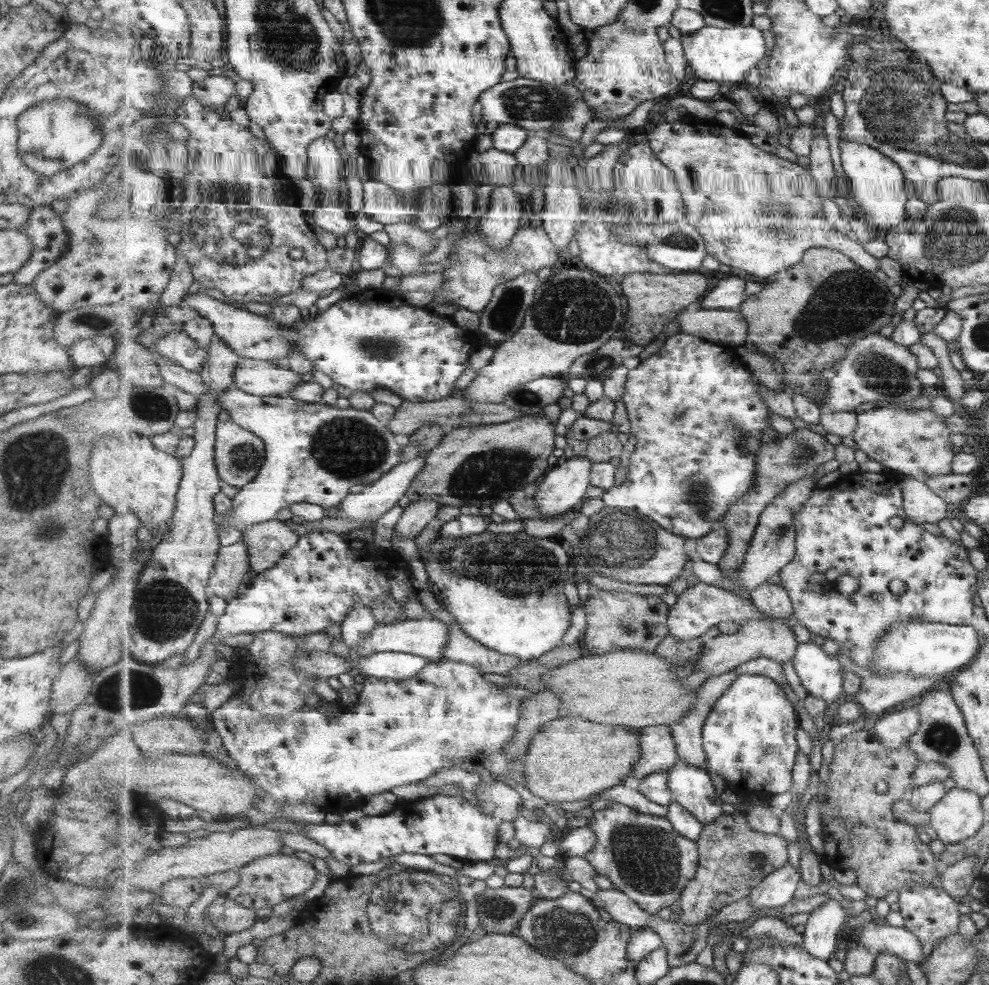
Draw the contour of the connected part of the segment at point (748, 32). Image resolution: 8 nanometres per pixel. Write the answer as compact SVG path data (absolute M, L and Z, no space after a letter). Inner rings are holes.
M706 24L701 30L682 36L681 39L689 66L697 80L726 83L732 87L744 85L749 70L757 67L767 56L765 36L753 25L719 28Z

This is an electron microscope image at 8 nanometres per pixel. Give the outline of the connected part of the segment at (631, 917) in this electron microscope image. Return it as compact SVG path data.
M599 889L592 898L593 905L605 910L612 920L627 924L631 928L651 926L653 916L641 909L631 897L617 889Z

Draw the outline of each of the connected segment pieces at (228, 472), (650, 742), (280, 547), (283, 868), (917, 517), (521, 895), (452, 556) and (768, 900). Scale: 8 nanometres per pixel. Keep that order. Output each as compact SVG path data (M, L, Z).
M231 419L226 422L219 422L216 433L216 463L220 477L226 483L242 489L253 482L264 467L267 456L264 440L261 440L261 437L253 434L253 432L239 427Z
M669 725L640 729L641 760L635 764L633 776L642 780L653 773L669 772L677 762L679 753Z
M268 520L242 532L247 543L249 564L254 574L273 568L299 542L300 536L285 521Z
M283 853L264 856L246 864L240 870L241 882L228 893L232 900L245 908L259 910L262 908L273 908L281 902L289 901L293 896L305 894L313 888L318 879L318 870L314 864L309 864L301 858L287 856Z
M905 475L900 478L904 492L904 509L907 516L919 524L937 524L945 518L947 508L939 496L935 496L921 478Z
M486 887L475 897L479 924L487 933L517 936L521 920L537 902L533 890L524 887Z
M489 531L483 532L483 534L476 534L460 539L437 539L428 550L428 556L422 561L425 563L427 572L429 573L429 584L431 589L429 592L434 593L436 601L444 608L445 611L449 611L459 627L475 639L483 646L497 651L503 655L515 656L524 662L533 661L535 659L542 658L547 652L553 651L555 648L561 647L561 638L563 634L567 632L571 624L571 610L569 610L569 600L565 596L565 582L571 581L571 572L569 572L569 549L563 542L557 543L550 538L538 538L530 536L529 534L519 531L517 533L493 533Z
M787 862L752 890L749 900L756 910L783 908L793 898L796 898L796 892L801 881L802 873L799 874L795 865Z

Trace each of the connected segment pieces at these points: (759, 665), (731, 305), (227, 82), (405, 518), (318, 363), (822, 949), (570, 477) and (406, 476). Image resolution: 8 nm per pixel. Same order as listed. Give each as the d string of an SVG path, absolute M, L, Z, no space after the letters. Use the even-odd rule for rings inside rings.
M761 657L755 660L749 660L749 662L739 666L735 671L738 672L737 676L750 674L754 676L767 676L773 678L773 682L785 692L787 700L793 704L793 707L795 707L796 710L796 702L799 698L797 697L797 694L793 692L791 684L789 684L789 680L787 680L787 676L785 676L785 670L783 670L783 666L781 666L779 662L776 662L771 658Z
M742 274L727 278L727 280L720 280L713 292L700 302L701 307L707 310L739 311L740 306L745 302L745 282L748 281L743 280L741 276L748 278Z
M214 73L207 78L194 81L193 92L206 107L222 107L229 102L229 98L236 94L237 81L233 77L225 77L223 74Z
M431 499L406 502L393 532L402 538L417 538L427 528L427 524L437 516L441 507L442 504Z
M199 291L187 294L183 300L186 305L209 319L216 331L239 356L244 359L271 361L285 360L293 349L301 349L314 363L316 368L333 379L337 384L349 390L361 390L367 393L376 388L384 388L402 396L405 401L416 403L438 401L447 398L455 390L455 382L461 378L465 368L469 368L469 358L478 343L474 334L463 330L451 316L437 315L426 307L415 307L399 298L375 298L373 300L341 299L327 310L317 313L314 317L304 318L294 326L279 326L266 315L239 309L238 305L226 301L216 293Z
M829 900L823 906L812 910L805 924L803 946L809 954L817 958L829 960L833 950L837 948L837 936L843 924L851 923L845 908L837 900Z
M587 456L559 461L540 479L536 499L542 518L557 518L575 510L587 498L594 462Z
M420 456L415 460L401 461L391 471L376 480L375 483L366 485L358 493L349 493L338 506L340 508L340 517L345 518L345 520L356 520L357 522L379 520L383 514L387 514L397 504L405 503L406 492L413 482L414 476L425 466L425 463L425 456Z

